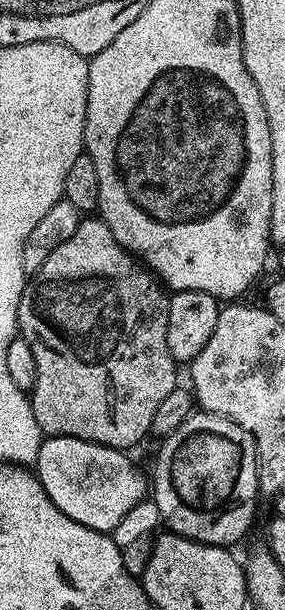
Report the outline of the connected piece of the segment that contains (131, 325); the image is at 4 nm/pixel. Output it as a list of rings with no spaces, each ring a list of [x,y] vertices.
[[[91,215],[80,220],[77,231],[73,231],[73,235],[69,235],[69,239],[65,239],[65,243],[61,243],[61,247],[53,247],[53,251],[49,251],[49,259],[45,259],[45,263],[41,263],[39,270],[30,274],[29,280],[24,284],[19,304],[18,328],[18,332],[29,343],[29,348],[33,351],[33,359],[37,359],[37,379],[29,391],[29,400],[33,419],[37,419],[37,427],[41,427],[43,434],[47,437],[85,439],[89,443],[131,451],[131,448],[143,436],[151,433],[153,415],[157,415],[157,407],[161,407],[161,402],[177,388],[177,381],[175,381],[177,362],[169,351],[167,342],[168,300],[164,286],[156,280],[151,270],[132,257],[128,249],[121,247],[121,243],[117,243],[117,239],[113,239],[113,231],[109,231],[103,218],[98,215]]]

